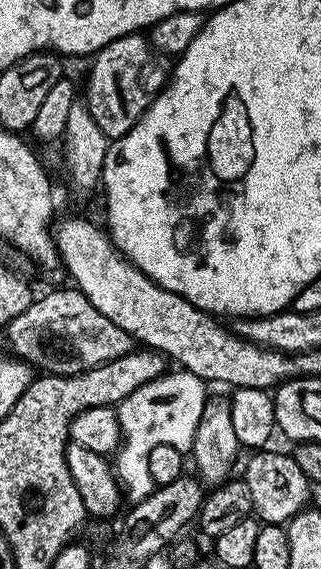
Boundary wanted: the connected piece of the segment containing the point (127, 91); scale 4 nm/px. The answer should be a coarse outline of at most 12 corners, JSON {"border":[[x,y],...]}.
{"border":[[140,33],[94,54],[86,104],[109,139],[129,133],[170,76]]}

